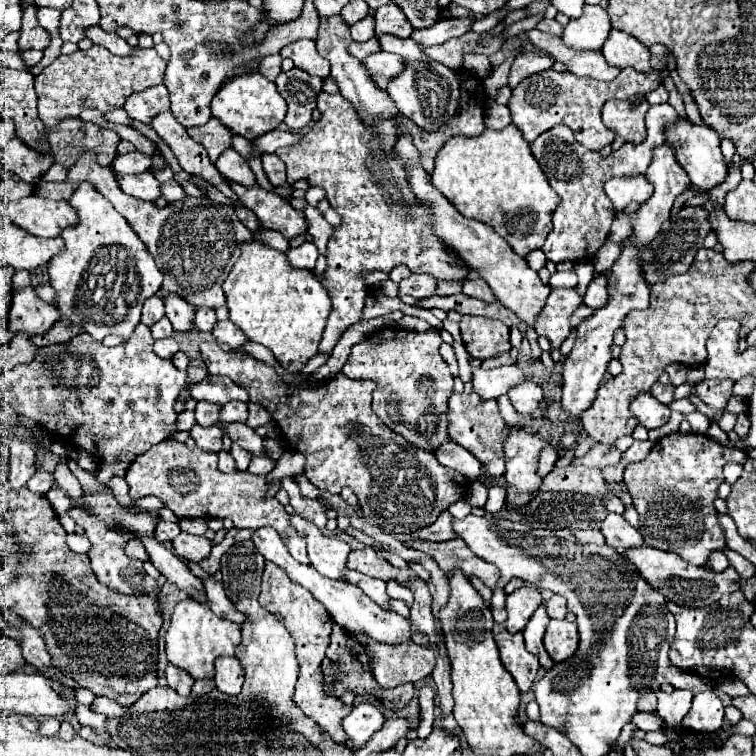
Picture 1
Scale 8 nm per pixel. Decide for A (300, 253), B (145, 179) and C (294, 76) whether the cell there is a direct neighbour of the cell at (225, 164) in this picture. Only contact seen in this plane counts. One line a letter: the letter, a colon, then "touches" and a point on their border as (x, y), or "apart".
A: apart
B: apart
C: apart

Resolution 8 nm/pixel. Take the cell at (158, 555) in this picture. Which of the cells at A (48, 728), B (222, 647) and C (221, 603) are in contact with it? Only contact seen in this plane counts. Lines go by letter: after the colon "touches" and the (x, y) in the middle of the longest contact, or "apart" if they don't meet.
A: apart
B: touches (197, 601)
C: touches (204, 591)

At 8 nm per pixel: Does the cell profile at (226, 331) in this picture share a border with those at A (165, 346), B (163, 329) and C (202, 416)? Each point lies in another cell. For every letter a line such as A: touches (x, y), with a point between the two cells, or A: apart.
A: apart
B: apart
C: apart

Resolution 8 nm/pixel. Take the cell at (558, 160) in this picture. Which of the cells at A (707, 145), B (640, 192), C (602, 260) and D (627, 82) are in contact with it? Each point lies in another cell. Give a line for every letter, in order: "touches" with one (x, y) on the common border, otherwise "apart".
A: touches (665, 128)
B: touches (614, 177)
C: touches (598, 249)
D: touches (572, 134)

